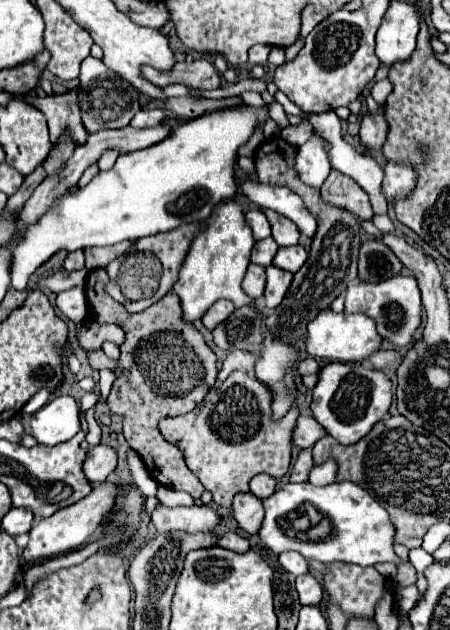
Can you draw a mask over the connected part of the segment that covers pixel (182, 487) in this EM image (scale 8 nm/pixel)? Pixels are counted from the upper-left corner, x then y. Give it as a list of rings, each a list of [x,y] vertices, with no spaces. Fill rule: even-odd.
[[[95,269],[87,277],[85,295],[87,295],[91,319],[95,319],[97,323],[119,325],[125,331],[125,341],[119,345],[119,351],[121,353],[119,353],[119,359],[117,361],[109,359],[103,351],[87,351],[87,363],[95,371],[101,371],[101,369],[119,369],[121,371],[121,375],[115,379],[115,383],[111,387],[111,393],[107,397],[107,405],[109,405],[111,413],[121,413],[123,415],[123,433],[125,433],[125,439],[139,453],[139,457],[145,463],[145,469],[151,475],[151,479],[155,479],[159,485],[173,487],[173,489],[179,489],[179,491],[187,491],[193,499],[199,499],[201,493],[205,491],[203,485],[201,485],[201,481],[191,471],[187,471],[187,465],[183,463],[181,451],[177,447],[173,447],[171,443],[167,443],[161,437],[157,423],[159,423],[159,419],[163,419],[167,415],[181,415],[183,411],[191,411],[201,399],[205,399],[205,395],[209,393],[209,389],[217,381],[217,373],[219,373],[219,369],[217,369],[217,357],[207,347],[207,343],[203,341],[203,335],[193,327],[193,323],[189,323],[189,321],[185,321],[181,317],[181,301],[179,301],[179,297],[175,293],[167,293],[157,305],[151,305],[143,313],[131,315],[131,313],[125,313],[125,309],[103,291],[103,285],[105,283],[107,283],[105,269]],[[167,331],[169,333],[179,333],[181,339],[179,341],[147,341],[147,339],[155,339],[159,333],[167,333]]]

